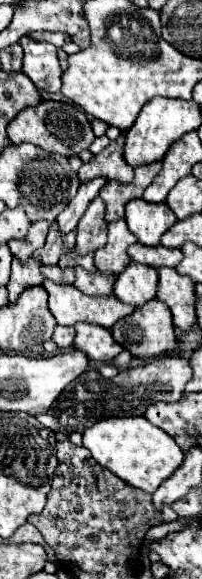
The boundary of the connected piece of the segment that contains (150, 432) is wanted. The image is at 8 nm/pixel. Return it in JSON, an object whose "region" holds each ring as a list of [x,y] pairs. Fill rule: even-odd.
{"region":[[[108,417],[82,433],[84,447],[92,457],[116,477],[146,493],[154,493],[158,485],[168,479],[184,461],[184,453],[178,443],[160,427],[152,425],[146,417]]]}

